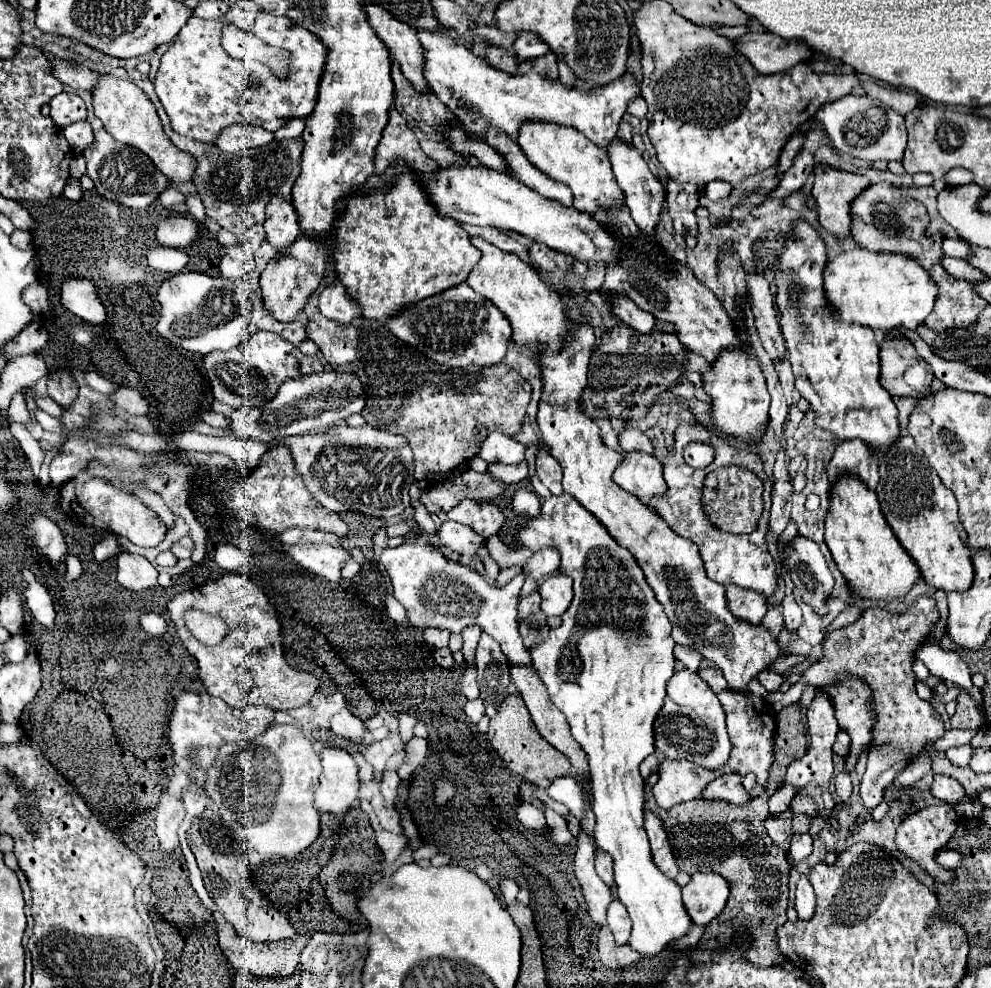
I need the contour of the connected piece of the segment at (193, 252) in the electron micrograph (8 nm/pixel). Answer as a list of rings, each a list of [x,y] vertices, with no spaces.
[[[199,224],[197,240],[189,248],[185,248],[185,254],[189,256],[189,264],[183,270],[193,270],[193,272],[205,272],[209,276],[219,276],[219,272],[217,272],[219,246],[221,244],[215,240],[215,236],[203,224]]]

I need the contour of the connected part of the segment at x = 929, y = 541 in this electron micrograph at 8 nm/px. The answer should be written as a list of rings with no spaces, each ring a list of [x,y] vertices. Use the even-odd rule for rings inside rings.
[[[901,432],[897,442],[883,452],[879,460],[879,476],[881,480],[875,492],[881,502],[883,516],[901,546],[919,566],[923,580],[933,588],[943,588],[945,592],[967,590],[975,574],[967,534],[957,516],[955,496],[943,486],[937,472],[923,456],[923,450],[907,432]]]

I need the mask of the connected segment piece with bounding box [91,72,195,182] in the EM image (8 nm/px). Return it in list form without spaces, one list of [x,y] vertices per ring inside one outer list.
[[[97,72],[99,80],[93,88],[93,108],[95,116],[105,124],[105,130],[119,142],[137,146],[141,152],[145,152],[153,164],[171,180],[171,182],[191,182],[191,172],[195,170],[195,158],[191,154],[181,152],[171,144],[167,134],[163,132],[161,120],[155,112],[155,106],[145,96],[141,88],[137,88],[133,82]]]

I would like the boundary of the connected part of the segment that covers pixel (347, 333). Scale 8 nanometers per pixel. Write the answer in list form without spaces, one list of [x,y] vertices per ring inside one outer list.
[[[313,314],[307,324],[307,336],[315,344],[319,344],[323,358],[335,370],[351,370],[359,376],[359,380],[363,380],[363,388],[367,392],[363,418],[367,420],[367,424],[379,430],[399,432],[409,438],[409,446],[415,454],[417,480],[425,480],[427,474],[449,474],[457,470],[463,462],[477,456],[483,440],[495,430],[503,430],[503,434],[507,436],[513,436],[521,430],[527,404],[531,400],[531,384],[519,372],[515,372],[505,364],[475,366],[475,368],[447,368],[433,362],[431,358],[411,348],[409,344],[401,342],[383,324],[367,318],[359,318],[349,324],[339,324],[327,320],[321,314]]]

